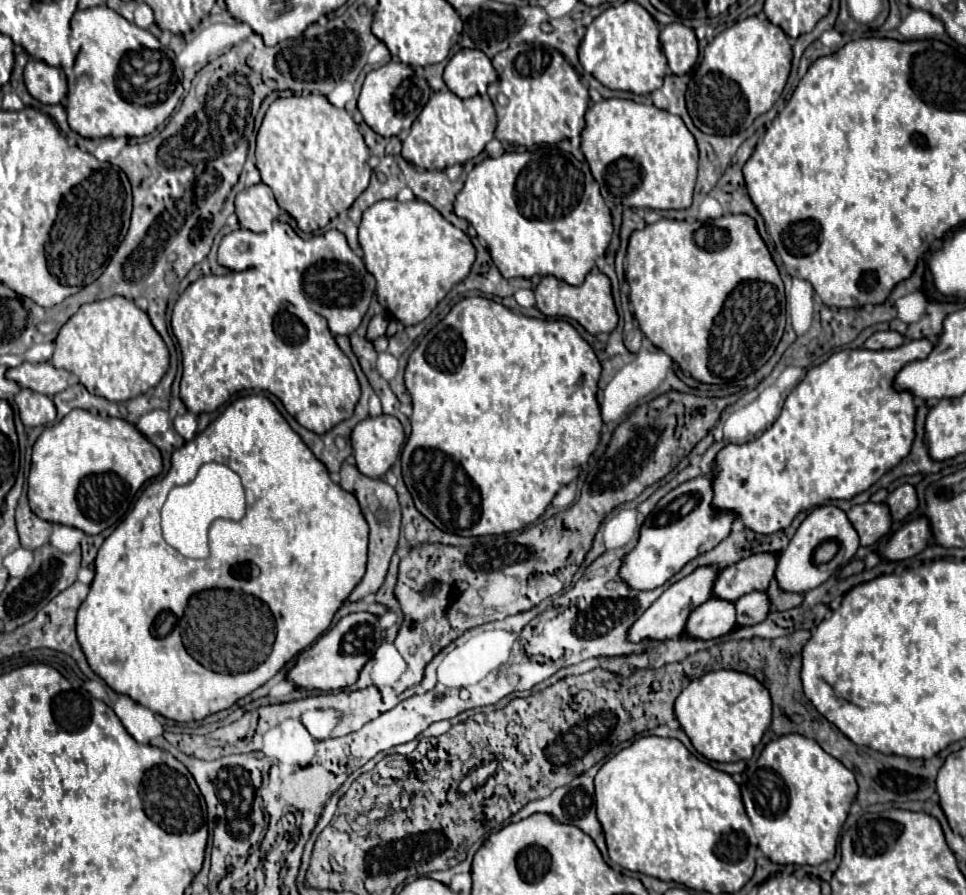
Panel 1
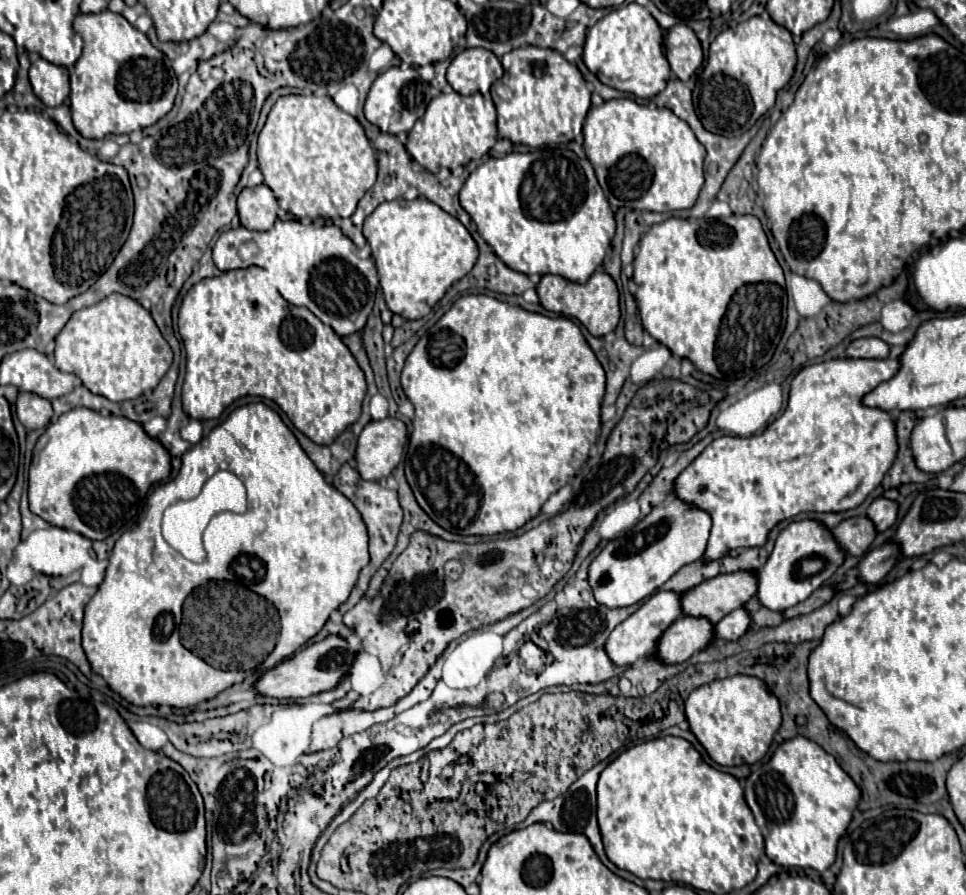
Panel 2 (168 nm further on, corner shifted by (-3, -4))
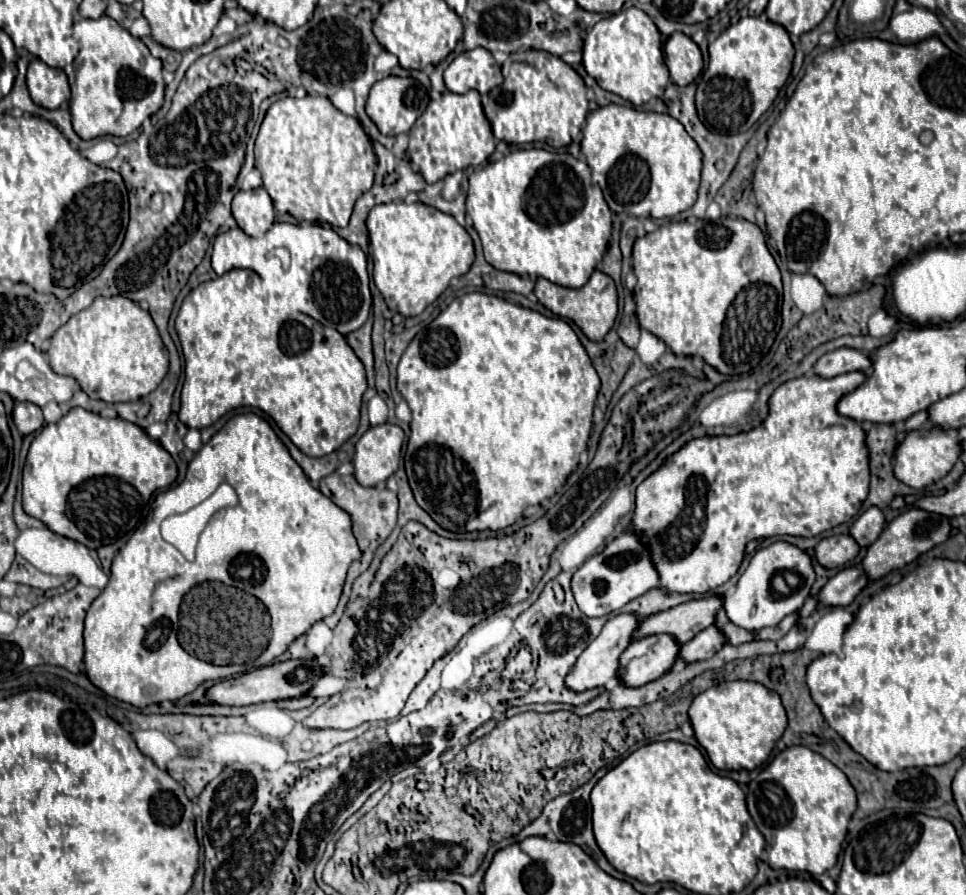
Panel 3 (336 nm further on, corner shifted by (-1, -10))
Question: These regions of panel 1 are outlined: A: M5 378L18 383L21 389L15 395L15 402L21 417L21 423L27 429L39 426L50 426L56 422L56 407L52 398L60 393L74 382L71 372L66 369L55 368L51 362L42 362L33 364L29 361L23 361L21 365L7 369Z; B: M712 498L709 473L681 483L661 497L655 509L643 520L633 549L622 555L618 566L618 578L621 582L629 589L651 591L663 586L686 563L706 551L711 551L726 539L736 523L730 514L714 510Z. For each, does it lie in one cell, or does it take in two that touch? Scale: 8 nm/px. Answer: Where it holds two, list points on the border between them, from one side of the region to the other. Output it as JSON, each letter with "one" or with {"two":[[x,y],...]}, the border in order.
{"A":{"two":[[21,388],[30,388],[51,398]]},"B":"one"}

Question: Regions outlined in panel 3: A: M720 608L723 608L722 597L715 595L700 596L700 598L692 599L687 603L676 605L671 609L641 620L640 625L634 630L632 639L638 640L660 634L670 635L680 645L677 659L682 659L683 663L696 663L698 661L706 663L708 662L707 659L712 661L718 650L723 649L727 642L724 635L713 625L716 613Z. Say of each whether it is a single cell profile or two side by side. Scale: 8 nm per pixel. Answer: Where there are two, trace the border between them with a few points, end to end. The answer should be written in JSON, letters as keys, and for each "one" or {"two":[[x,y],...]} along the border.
{"A":{"two":[[712,624],[700,630],[680,646]]}}

